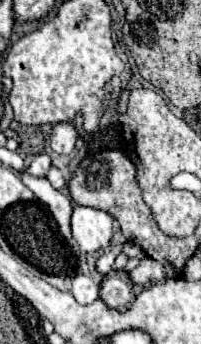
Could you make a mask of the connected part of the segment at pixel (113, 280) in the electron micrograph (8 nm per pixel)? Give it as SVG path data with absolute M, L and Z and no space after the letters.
M111 270L103 278L103 288L101 288L101 300L105 300L107 306L125 312L131 308L135 302L135 294L131 288L131 280L125 270Z

